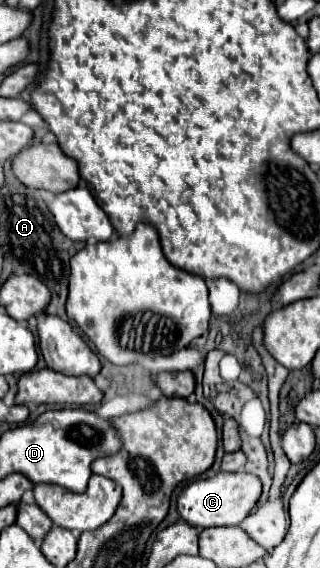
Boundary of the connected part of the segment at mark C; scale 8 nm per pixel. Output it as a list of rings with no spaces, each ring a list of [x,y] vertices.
[[[245,471],[237,473],[217,473],[207,479],[197,479],[189,483],[177,497],[177,513],[183,521],[193,525],[195,529],[205,529],[205,527],[229,527],[229,525],[239,525],[249,511],[255,507],[257,499],[261,495],[261,481]]]

